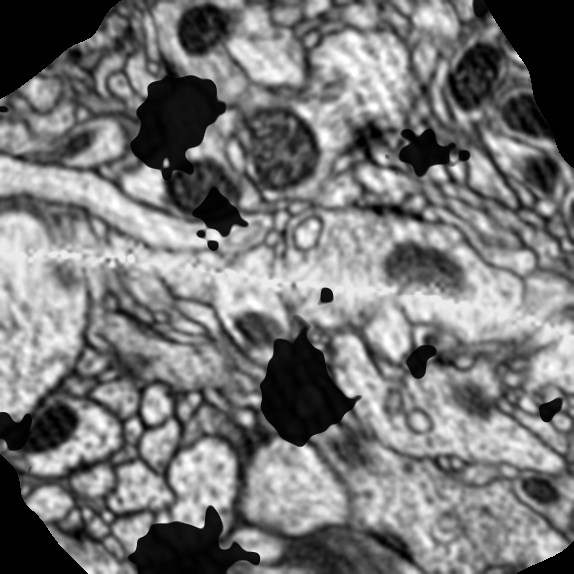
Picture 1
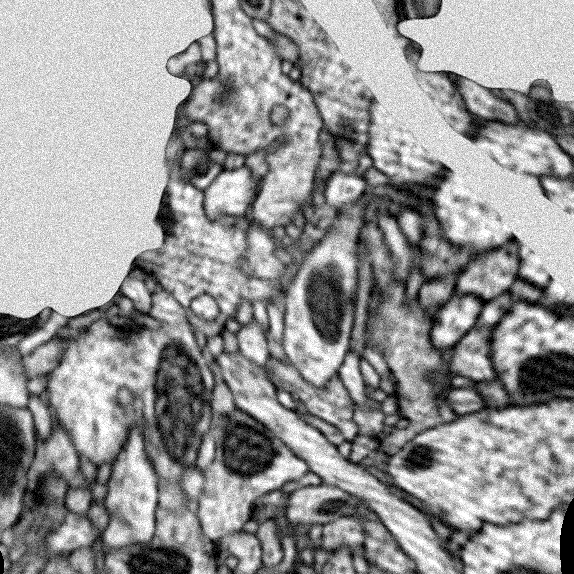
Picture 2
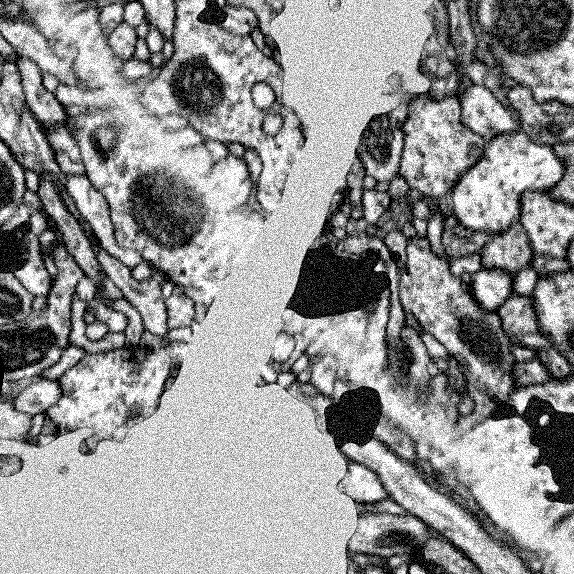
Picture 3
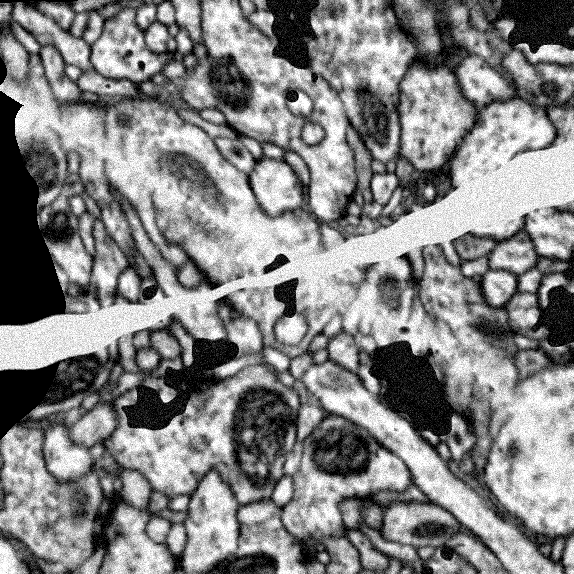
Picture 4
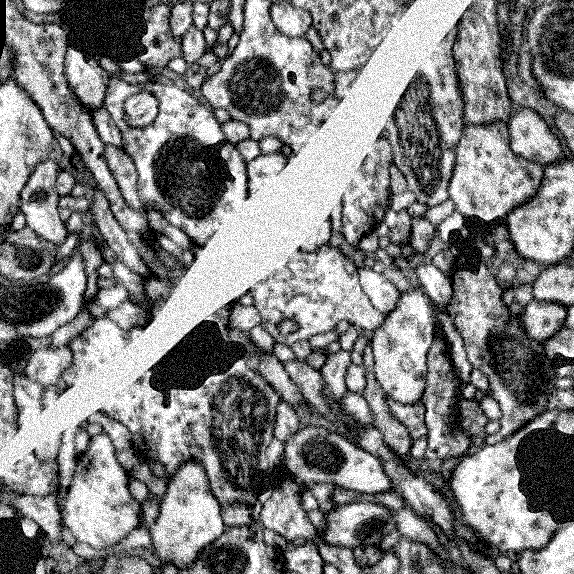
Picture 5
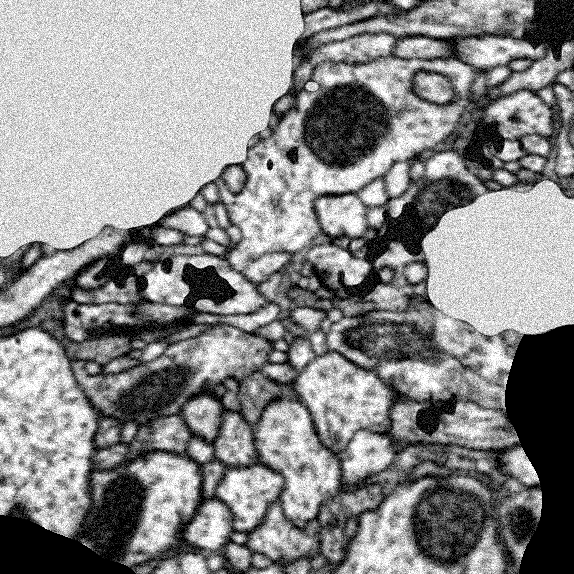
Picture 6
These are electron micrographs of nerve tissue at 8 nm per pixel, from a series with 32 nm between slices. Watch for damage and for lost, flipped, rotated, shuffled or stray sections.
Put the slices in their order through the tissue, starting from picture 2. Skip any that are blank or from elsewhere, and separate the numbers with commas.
2, 1, 4, 3, 6, 5

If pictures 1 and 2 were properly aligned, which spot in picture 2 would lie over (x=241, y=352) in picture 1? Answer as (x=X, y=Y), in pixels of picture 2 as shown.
(x=356, y=305)

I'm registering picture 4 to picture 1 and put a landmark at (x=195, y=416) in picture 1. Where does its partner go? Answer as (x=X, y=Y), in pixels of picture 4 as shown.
(x=474, y=256)

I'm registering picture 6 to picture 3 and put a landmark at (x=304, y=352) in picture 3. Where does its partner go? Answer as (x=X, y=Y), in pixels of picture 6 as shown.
(x=222, y=205)

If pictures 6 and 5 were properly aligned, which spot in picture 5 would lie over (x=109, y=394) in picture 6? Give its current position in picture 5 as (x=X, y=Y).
(x=520, y=406)

